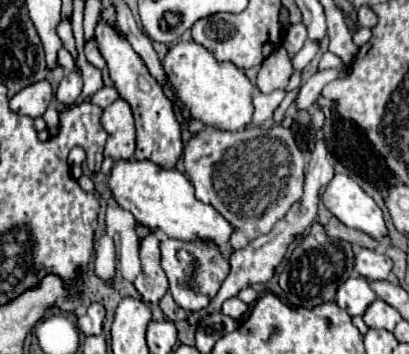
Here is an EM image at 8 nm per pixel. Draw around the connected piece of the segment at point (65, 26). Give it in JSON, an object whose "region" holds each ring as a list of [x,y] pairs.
{"region":[[[62,17],[62,21],[58,23],[58,37],[62,41],[62,47],[70,51],[70,55],[74,59],[78,59],[78,49],[76,49],[76,43],[74,43],[74,33],[72,33],[72,23],[70,23],[70,17]]]}

